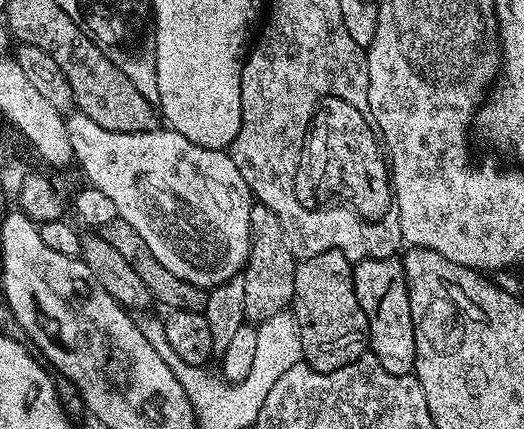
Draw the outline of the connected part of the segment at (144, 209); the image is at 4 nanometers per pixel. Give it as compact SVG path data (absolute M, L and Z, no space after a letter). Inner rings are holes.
M78 113L68 114L65 120L69 145L73 145L75 154L74 162L83 166L86 182L101 189L101 193L117 205L119 218L129 221L129 225L141 233L141 241L149 245L149 253L153 253L153 257L157 257L169 273L177 273L177 277L193 285L210 289L236 278L247 266L251 248L249 213L253 196L245 177L241 177L241 169L233 165L226 150L205 149L170 129L117 133L101 129L97 121L89 121L89 117Z

